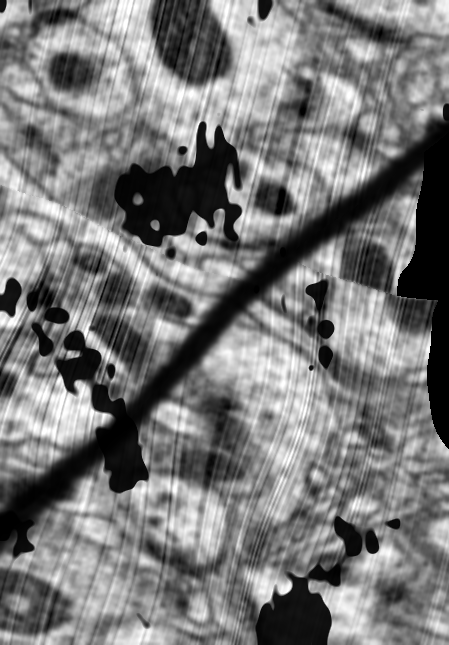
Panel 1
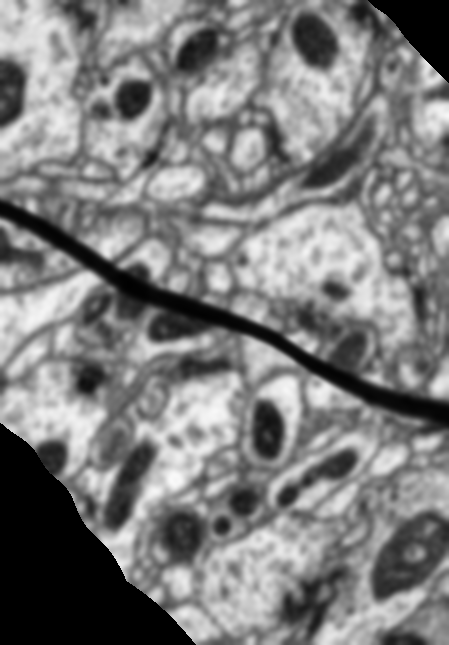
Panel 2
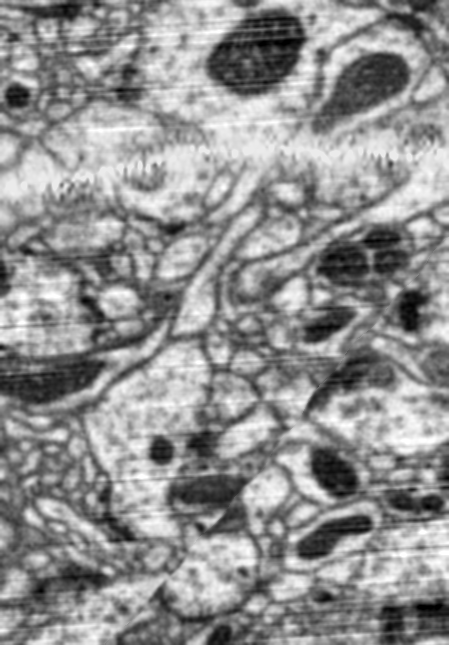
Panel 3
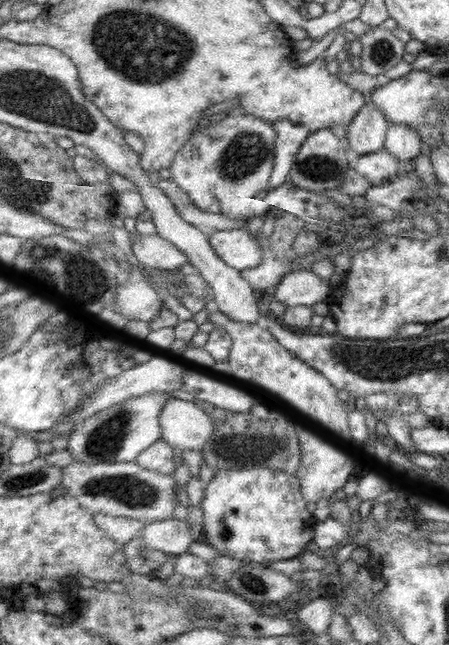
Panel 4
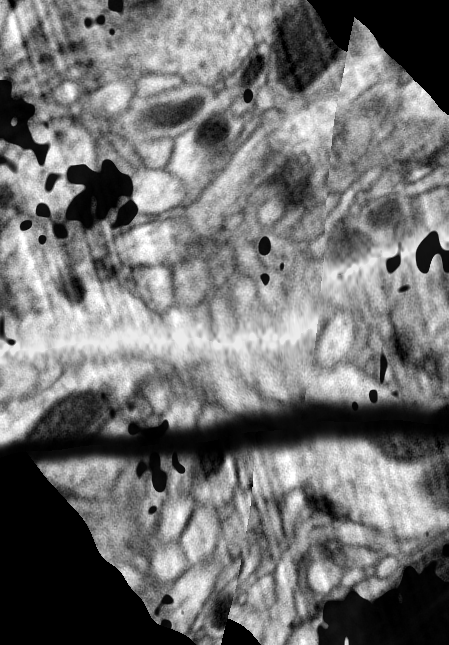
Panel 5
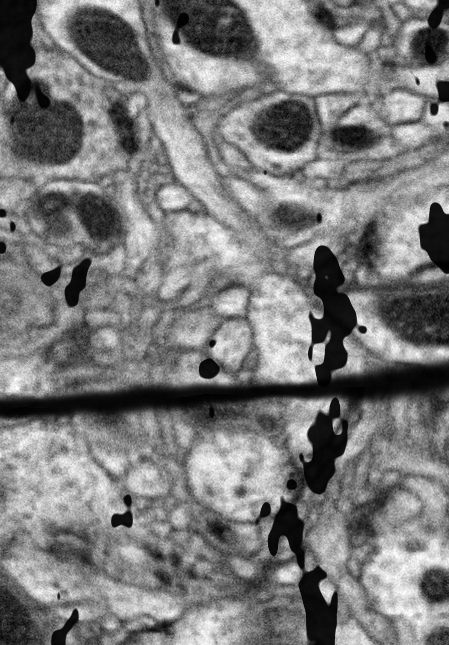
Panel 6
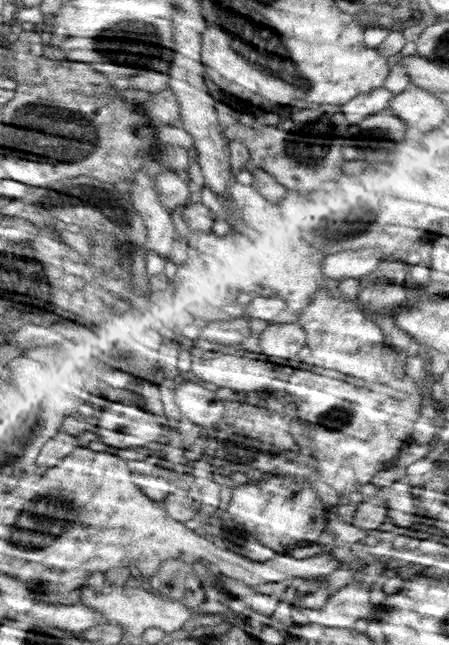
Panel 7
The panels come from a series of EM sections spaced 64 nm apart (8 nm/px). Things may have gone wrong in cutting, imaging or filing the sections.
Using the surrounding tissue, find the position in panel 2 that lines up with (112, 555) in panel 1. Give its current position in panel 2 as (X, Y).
(418, 460)

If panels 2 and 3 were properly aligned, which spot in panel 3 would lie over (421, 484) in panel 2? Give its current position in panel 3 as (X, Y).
(283, 630)

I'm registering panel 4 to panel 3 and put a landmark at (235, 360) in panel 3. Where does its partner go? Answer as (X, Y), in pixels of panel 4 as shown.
(209, 356)

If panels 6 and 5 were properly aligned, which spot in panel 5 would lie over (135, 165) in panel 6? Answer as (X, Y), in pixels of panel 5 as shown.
(386, 330)

